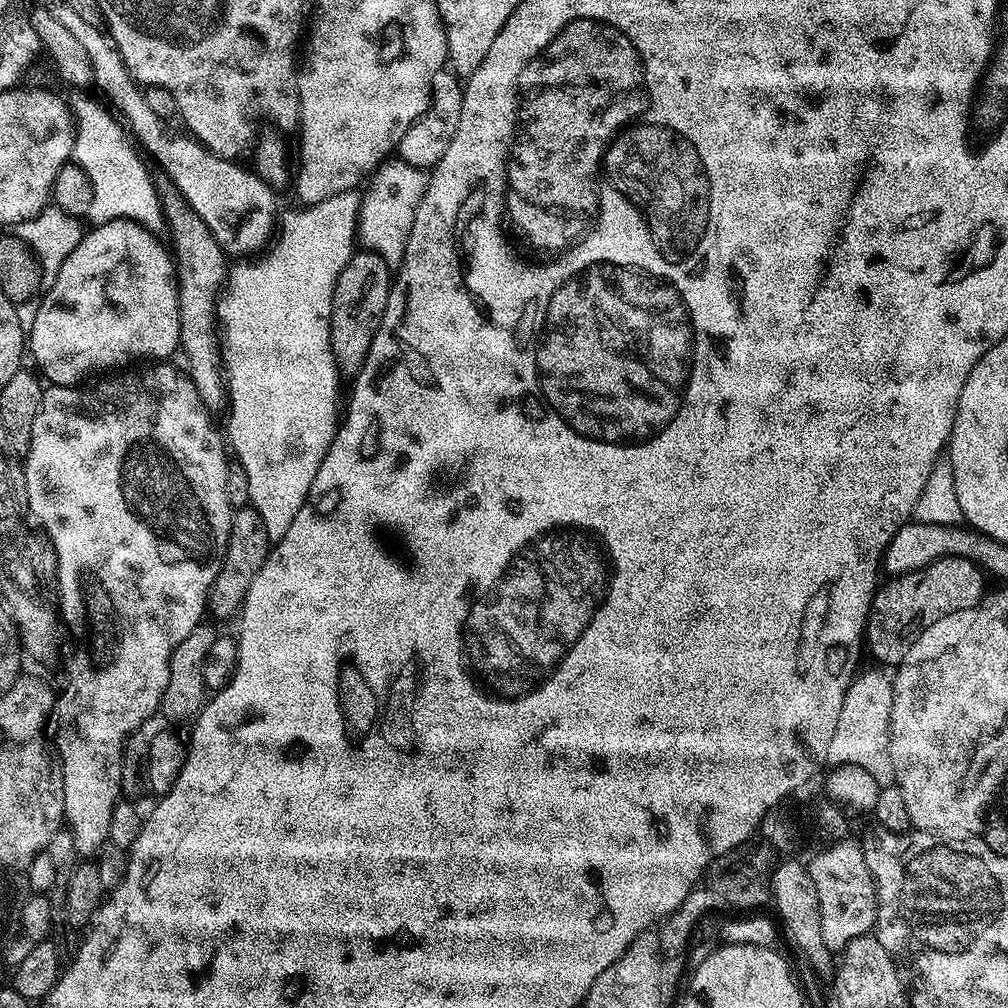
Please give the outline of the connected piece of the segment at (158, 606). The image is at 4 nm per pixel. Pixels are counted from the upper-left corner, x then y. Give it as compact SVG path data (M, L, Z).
M176 366L156 368L156 372L144 372L144 376L128 376L128 380L112 380L112 384L100 384L100 388L89 383L87 392L70 384L45 387L44 402L34 418L30 450L22 460L28 511L33 517L36 515L40 519L39 527L43 535L52 541L56 551L58 612L62 617L63 627L65 624L69 634L76 639L76 645L64 664L64 689L61 692L59 689L54 700L54 752L58 757L58 783L64 797L64 815L74 838L76 855L80 858L95 857L108 840L110 814L114 814L114 806L121 799L124 786L124 743L142 721L153 719L161 711L163 692L170 682L171 655L174 654L175 647L205 619L208 587L212 585L214 578L218 578L218 570L224 564L228 545L234 510L226 498L226 474L230 463L226 440L221 429L220 432L216 429L216 424L212 421L213 413L204 404L191 376L181 369L180 372Z

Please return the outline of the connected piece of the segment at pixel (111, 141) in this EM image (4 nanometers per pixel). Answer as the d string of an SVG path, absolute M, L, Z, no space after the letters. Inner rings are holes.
M107 107L93 109L93 113L86 112L86 118L77 120L71 159L79 164L92 184L92 201L87 215L89 221L105 224L111 220L132 220L149 230L159 229L163 220L165 223L166 212L164 216L160 209L160 196L144 165L145 157L130 139L125 125Z

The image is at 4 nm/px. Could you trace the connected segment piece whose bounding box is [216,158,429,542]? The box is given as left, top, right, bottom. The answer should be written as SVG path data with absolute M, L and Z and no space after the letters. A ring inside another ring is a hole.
M392 158L381 164L371 177L370 185L372 184L372 189L365 196L364 205L361 208L359 196L361 193L353 190L351 192L343 192L334 198L323 200L311 206L301 207L299 209L301 212L286 213L284 221L282 221L282 216L278 224L278 228L281 228L280 237L276 241L274 241L275 239L271 241L271 244L273 243L272 249L265 256L258 257L253 264L242 265L236 272L237 280L233 282L232 288L225 287L219 293L216 302L216 318L219 327L222 329L222 372L226 377L226 409L228 408L226 440L234 456L234 451L236 451L235 459L246 470L246 478L250 482L250 504L262 518L269 541L281 540L286 534L286 530L290 530L290 522L294 522L294 517L298 515L298 510L302 510L302 506L308 497L308 489L304 486L296 488L296 484L310 485L314 482L314 478L318 474L318 466L322 462L324 455L330 450L332 439L336 436L338 421L342 416L342 396L340 400L342 373L337 368L336 358L332 353L332 303L334 302L334 286L338 282L342 270L350 262L352 253L357 247L356 223L360 220L360 236L364 239L363 247L365 249L379 253L390 266L399 265L404 258L406 242L410 238L410 230L414 226L414 218L418 214L418 206L428 189L428 178L429 173L425 169L415 168L413 164L407 164L402 159Z

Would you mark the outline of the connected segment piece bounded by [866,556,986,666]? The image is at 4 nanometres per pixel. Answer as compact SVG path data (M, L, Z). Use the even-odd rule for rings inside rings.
M943 556L922 570L889 579L889 584L881 583L868 615L867 651L869 648L873 658L884 664L903 664L909 659L914 642L927 628L934 626L938 618L946 618L946 614L972 608L984 599L984 579L985 573L972 561L961 556Z

